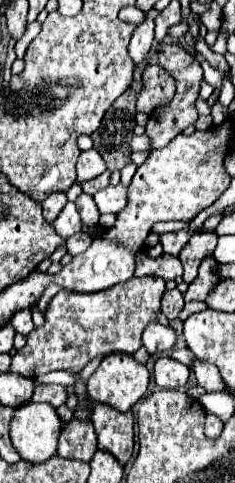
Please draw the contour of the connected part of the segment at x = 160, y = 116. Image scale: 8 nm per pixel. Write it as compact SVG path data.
M162 44L160 52L158 52L158 64L176 80L176 94L172 98L172 102L168 106L156 108L146 124L146 134L152 140L152 148L164 148L174 136L178 136L184 128L188 128L190 124L196 122L198 112L196 112L196 98L198 98L198 90L200 90L200 80L202 80L202 68L200 64L178 44Z

